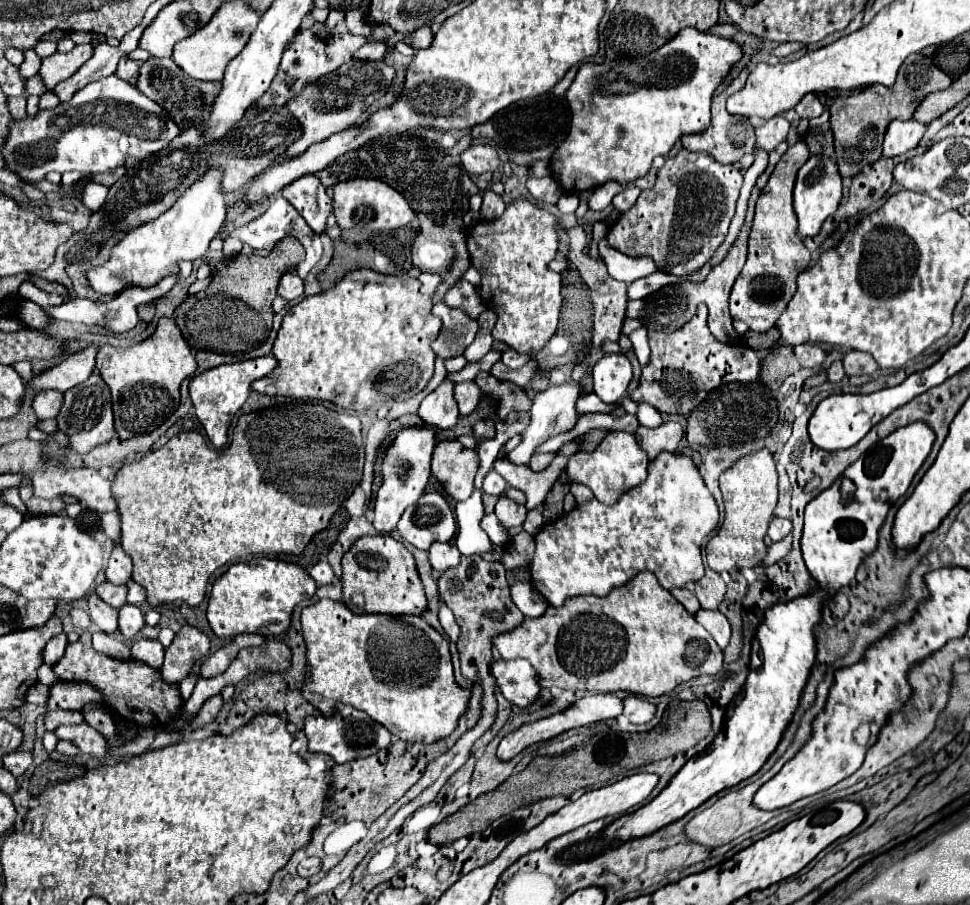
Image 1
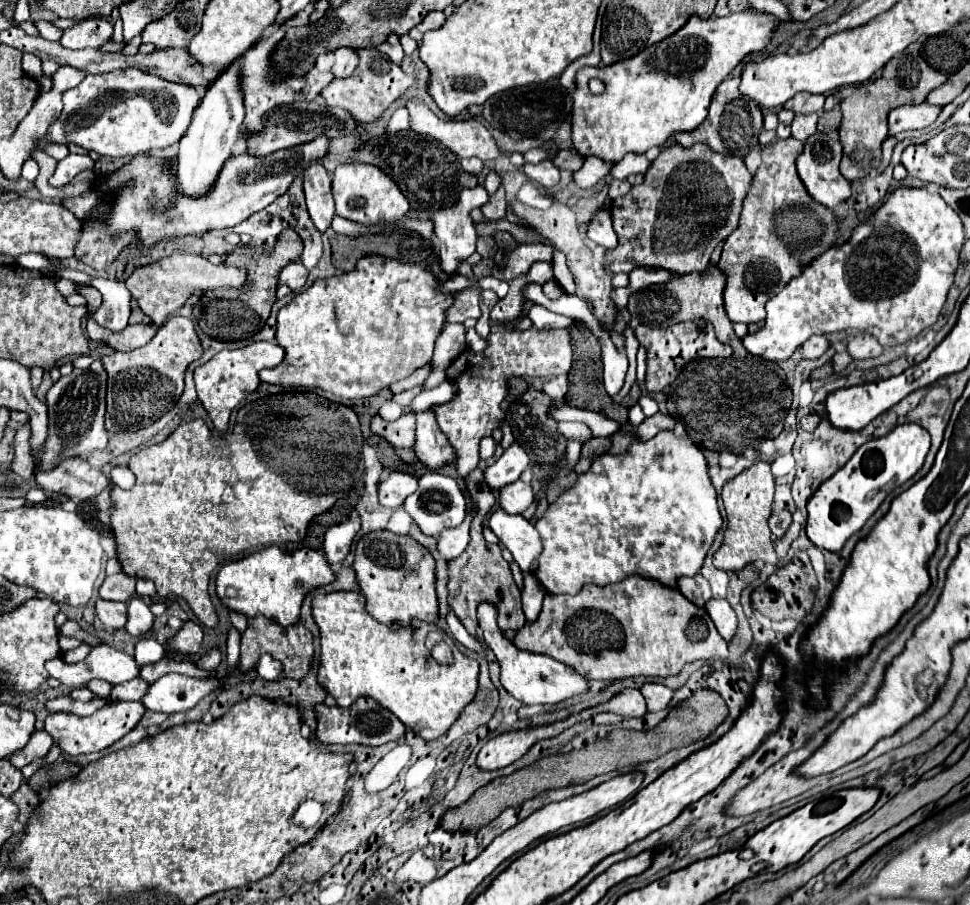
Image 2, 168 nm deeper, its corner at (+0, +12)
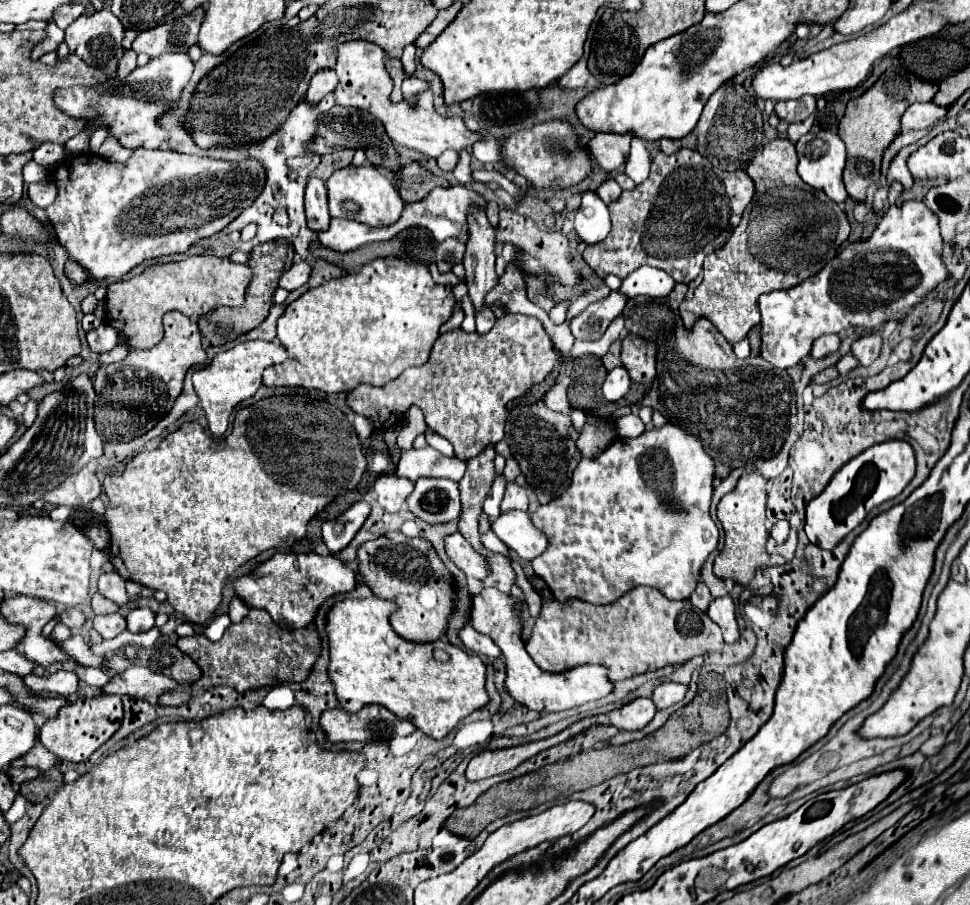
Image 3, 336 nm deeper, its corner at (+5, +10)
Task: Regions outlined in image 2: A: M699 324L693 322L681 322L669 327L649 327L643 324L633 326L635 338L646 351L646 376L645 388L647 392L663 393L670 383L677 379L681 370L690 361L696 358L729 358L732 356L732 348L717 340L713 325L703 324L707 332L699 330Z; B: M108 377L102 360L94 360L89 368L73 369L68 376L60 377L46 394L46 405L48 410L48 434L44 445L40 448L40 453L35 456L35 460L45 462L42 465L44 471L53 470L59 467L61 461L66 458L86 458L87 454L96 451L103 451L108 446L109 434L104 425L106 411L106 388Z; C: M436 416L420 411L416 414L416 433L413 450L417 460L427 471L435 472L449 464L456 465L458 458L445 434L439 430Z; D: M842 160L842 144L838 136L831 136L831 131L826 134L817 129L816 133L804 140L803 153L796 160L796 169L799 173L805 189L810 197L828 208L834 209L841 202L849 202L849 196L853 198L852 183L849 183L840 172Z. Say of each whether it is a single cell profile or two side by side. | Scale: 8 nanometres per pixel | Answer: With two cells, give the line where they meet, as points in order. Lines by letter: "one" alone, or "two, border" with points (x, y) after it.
A: one
B: one
C: one
D: one

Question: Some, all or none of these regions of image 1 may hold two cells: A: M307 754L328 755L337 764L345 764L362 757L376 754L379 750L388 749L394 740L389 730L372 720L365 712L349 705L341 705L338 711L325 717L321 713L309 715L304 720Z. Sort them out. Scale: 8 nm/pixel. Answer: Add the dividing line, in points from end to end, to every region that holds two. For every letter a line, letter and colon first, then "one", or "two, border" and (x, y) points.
A: one

